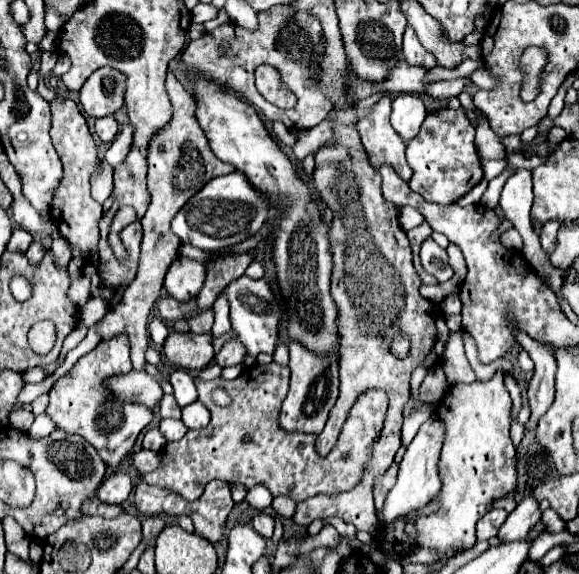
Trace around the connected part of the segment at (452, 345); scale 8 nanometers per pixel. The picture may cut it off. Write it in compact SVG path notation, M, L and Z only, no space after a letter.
M462 331L452 333L448 347L446 347L446 355L442 357L442 369L448 377L448 383L474 383L478 381L466 355L464 355L464 345L462 345Z

